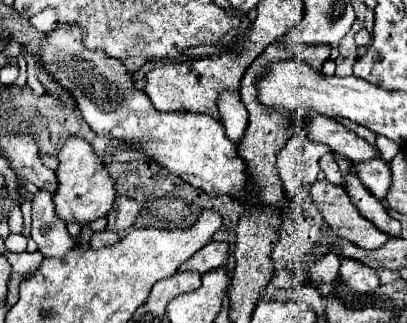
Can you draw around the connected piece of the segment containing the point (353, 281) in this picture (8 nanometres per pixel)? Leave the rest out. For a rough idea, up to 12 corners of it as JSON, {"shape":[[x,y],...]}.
{"shape":[[341,260],[339,282],[355,294],[379,286],[375,270],[355,260]]}

